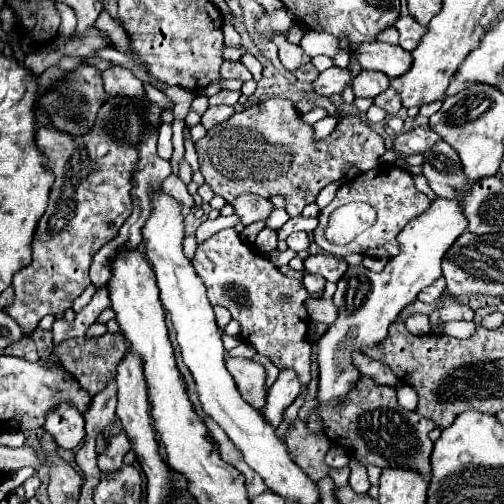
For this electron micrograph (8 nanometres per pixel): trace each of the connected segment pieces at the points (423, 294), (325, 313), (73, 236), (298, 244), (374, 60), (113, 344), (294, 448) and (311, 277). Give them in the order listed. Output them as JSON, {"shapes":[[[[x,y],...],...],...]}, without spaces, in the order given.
{"shapes":[[[[440,277],[440,279],[436,279],[430,287],[422,289],[422,291],[418,293],[418,299],[424,301],[424,303],[438,303],[438,299],[440,299],[440,295],[442,295],[444,289],[446,289],[446,279]]],[[[316,299],[316,301],[306,301],[306,309],[312,321],[322,321],[326,325],[334,323],[338,317],[338,307],[334,305],[332,299]]],[[[108,99],[98,113],[96,125],[78,139],[70,135],[56,133],[54,127],[40,127],[36,131],[36,147],[44,153],[44,167],[54,173],[54,185],[50,189],[50,201],[46,213],[38,221],[32,241],[32,263],[14,275],[14,303],[2,311],[10,315],[22,329],[22,333],[32,333],[38,327],[38,321],[46,315],[60,315],[72,307],[72,301],[90,285],[88,269],[94,253],[104,247],[110,239],[118,235],[118,229],[130,215],[130,187],[134,175],[134,163],[138,161],[138,151],[134,151],[134,139],[138,139],[138,115],[118,103],[118,99]]],[[[300,231],[300,233],[292,233],[292,235],[286,239],[286,243],[288,243],[290,249],[294,249],[294,251],[300,253],[300,251],[306,251],[306,249],[308,249],[310,239],[308,239],[308,233]]],[[[364,43],[356,45],[356,51],[350,53],[352,59],[360,61],[362,69],[374,69],[386,73],[390,79],[404,75],[412,65],[412,55],[398,45],[390,43]]],[[[106,333],[106,335],[94,337],[94,339],[84,339],[84,337],[68,339],[60,345],[56,345],[54,353],[58,355],[62,367],[82,385],[82,389],[88,391],[90,395],[96,395],[106,387],[106,383],[110,379],[114,379],[116,367],[124,359],[126,349],[128,349],[128,343],[122,333]]],[[[296,419],[290,425],[290,429],[286,431],[284,441],[286,441],[288,449],[290,449],[292,459],[302,469],[306,469],[306,473],[308,473],[310,479],[318,481],[322,477],[330,475],[334,479],[336,487],[348,485],[348,473],[350,473],[350,469],[332,469],[330,465],[324,463],[324,457],[330,451],[332,443],[324,435],[312,433],[304,421]]],[[[304,271],[302,283],[304,283],[304,287],[306,287],[308,293],[316,293],[316,291],[322,291],[322,289],[324,289],[326,279],[324,279],[322,275],[318,275],[318,273],[308,273],[308,271]]]]}

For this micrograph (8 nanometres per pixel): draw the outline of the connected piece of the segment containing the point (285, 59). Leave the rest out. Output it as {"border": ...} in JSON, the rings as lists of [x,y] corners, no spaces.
{"border":[[[276,33],[272,41],[276,44],[279,51],[279,58],[288,71],[294,71],[296,67],[310,63],[310,57],[304,53],[304,49],[297,45],[289,44],[286,39],[286,33]]]}

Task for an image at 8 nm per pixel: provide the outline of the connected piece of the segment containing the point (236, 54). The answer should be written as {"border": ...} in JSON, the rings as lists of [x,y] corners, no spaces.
{"border":[[[238,45],[238,47],[224,47],[222,49],[222,59],[224,61],[240,61],[240,57],[246,53],[246,47],[244,45]]]}

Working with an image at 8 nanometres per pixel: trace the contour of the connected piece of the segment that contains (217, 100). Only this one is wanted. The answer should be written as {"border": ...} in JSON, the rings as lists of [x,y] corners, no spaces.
{"border":[[[224,89],[224,91],[210,97],[210,105],[236,105],[240,95],[242,95],[240,91],[226,91]]]}

